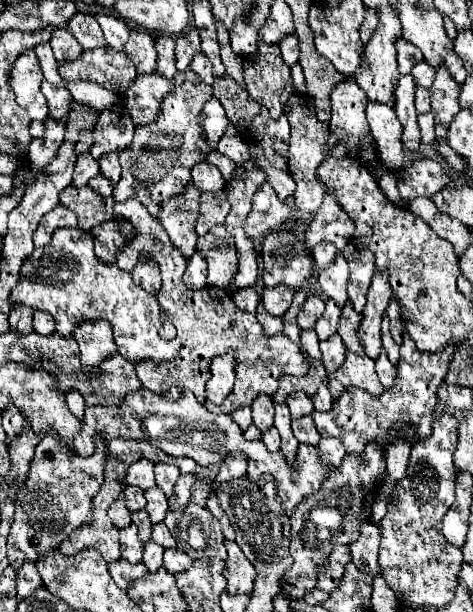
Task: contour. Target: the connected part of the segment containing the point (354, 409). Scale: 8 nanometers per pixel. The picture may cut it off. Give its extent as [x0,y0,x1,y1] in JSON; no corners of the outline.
[312,334,454,454]

